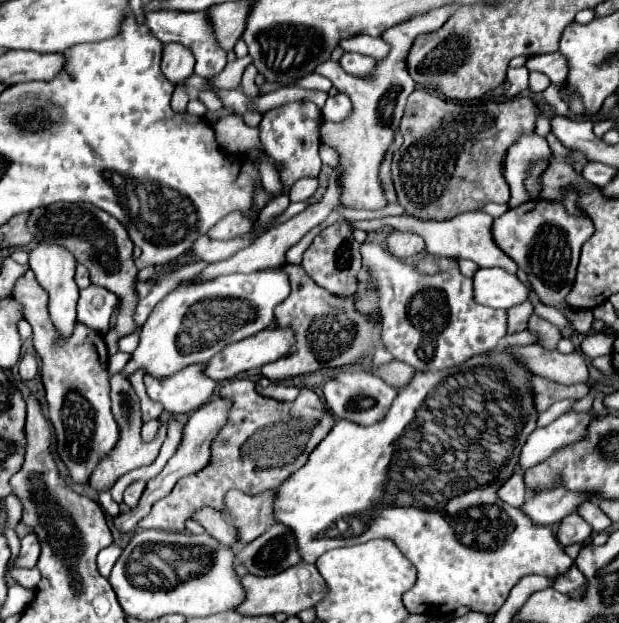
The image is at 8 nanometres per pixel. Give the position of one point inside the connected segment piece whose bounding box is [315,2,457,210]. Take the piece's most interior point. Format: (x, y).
(378, 100)

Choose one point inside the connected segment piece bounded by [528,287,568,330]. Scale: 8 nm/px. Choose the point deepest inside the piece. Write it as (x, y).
(551, 314)

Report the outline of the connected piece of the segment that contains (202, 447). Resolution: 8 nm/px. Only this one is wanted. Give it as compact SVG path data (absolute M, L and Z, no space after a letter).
M211 398L209 402L205 402L203 406L199 406L197 410L191 412L191 416L189 416L189 420L187 420L187 424L185 424L183 438L181 438L181 444L179 444L175 456L167 462L167 466L161 470L159 476L155 476L153 480L147 482L147 488L145 488L145 492L143 492L139 504L137 504L135 508L131 508L129 512L119 514L117 518L113 518L113 524L115 524L115 528L117 528L119 532L131 532L131 530L137 526L137 522L149 514L151 504L153 504L155 500L167 496L167 494L173 490L173 486L175 486L177 480L181 480L183 476L189 476L189 474L199 472L199 470L207 464L207 460L209 460L209 444L211 444L211 440L215 438L217 430L225 424L225 420L227 420L227 410L229 410L229 402L227 402L227 400Z

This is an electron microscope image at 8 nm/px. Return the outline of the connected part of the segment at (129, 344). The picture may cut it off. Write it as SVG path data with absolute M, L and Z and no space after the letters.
M131 332L131 334L127 334L127 336L121 336L121 338L117 340L117 342L119 342L119 344L117 344L117 346L119 346L117 350L131 354L131 352L137 348L137 336L139 336L137 332Z

